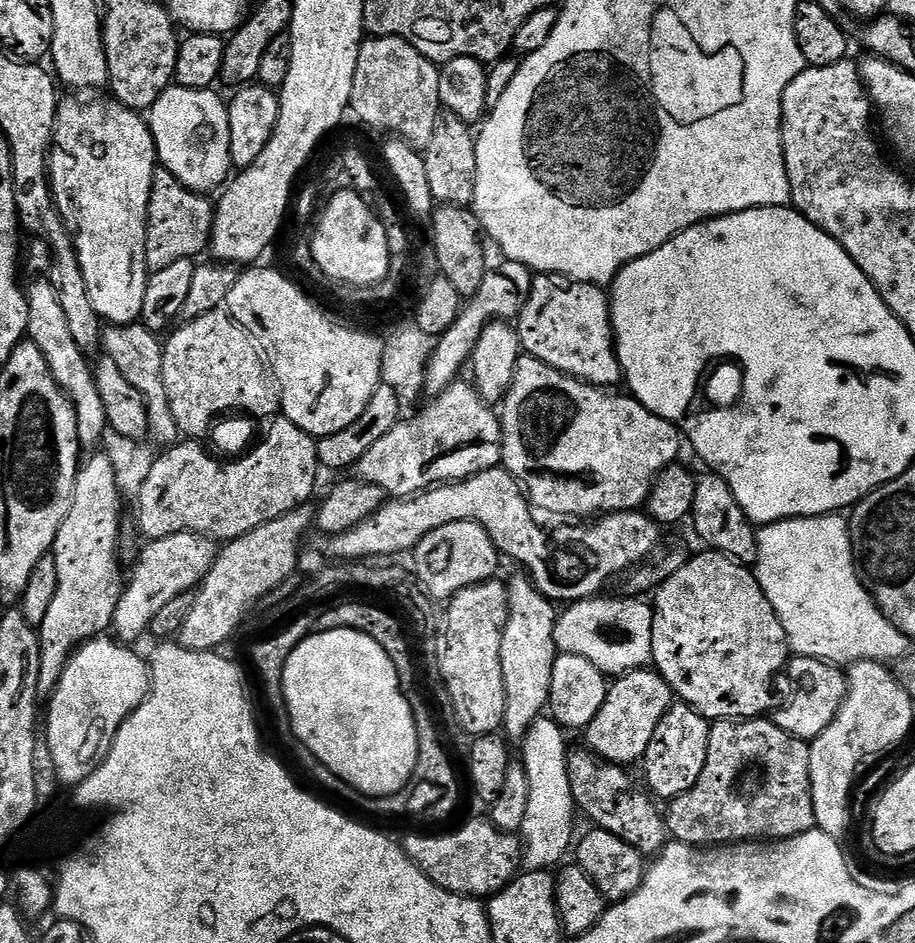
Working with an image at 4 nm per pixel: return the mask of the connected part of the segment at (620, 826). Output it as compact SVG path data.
M581 746L580 749L571 749L568 754L567 770L570 773L571 794L576 802L577 809L592 820L595 827L600 827L615 837L622 838L628 845L633 845L640 854L646 858L652 858L663 851L668 842L667 823L655 806L653 797L643 788L636 784L625 772L621 765L612 765L591 749Z

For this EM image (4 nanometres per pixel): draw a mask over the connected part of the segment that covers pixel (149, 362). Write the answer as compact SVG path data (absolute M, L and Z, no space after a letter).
M114 324L105 327L102 332L103 355L114 358L114 366L122 370L126 382L137 388L144 396L148 407L148 431L151 439L157 440L160 446L172 446L177 443L178 429L172 408L166 398L166 386L162 378L162 362L164 361L164 346L161 337L151 332L144 324Z

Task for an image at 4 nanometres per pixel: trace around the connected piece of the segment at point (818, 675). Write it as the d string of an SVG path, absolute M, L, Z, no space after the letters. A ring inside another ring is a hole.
M793 655L786 665L786 676L792 679L796 693L792 701L785 703L775 713L774 723L786 734L799 740L813 741L834 722L838 710L843 706L848 693L848 677L843 667L830 664L826 660L815 660L805 656Z

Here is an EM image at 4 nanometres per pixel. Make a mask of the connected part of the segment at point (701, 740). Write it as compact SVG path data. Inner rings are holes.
M683 702L673 703L672 708L662 718L650 746L642 761L646 788L653 797L661 796L664 802L670 802L675 796L686 794L694 782L702 775L702 766L706 766L706 750L710 750L710 730L712 724L702 714Z

